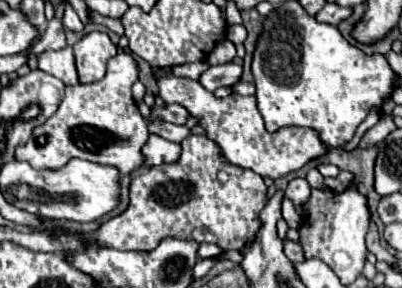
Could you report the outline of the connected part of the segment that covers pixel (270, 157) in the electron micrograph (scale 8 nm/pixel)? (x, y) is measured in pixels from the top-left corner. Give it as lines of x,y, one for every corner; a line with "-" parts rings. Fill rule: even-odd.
152,68
152,72
158,74
158,94
162,100
166,104
180,104
188,108
188,112
200,120
200,126
206,130
208,138
222,148
226,160
234,166
248,168
264,178
268,176
276,180
326,152
326,144
310,128
282,128
274,134
266,132
264,120
256,106
256,96
240,96
232,92
226,98
214,98
214,94
202,88
202,84
196,80
174,76
172,70

